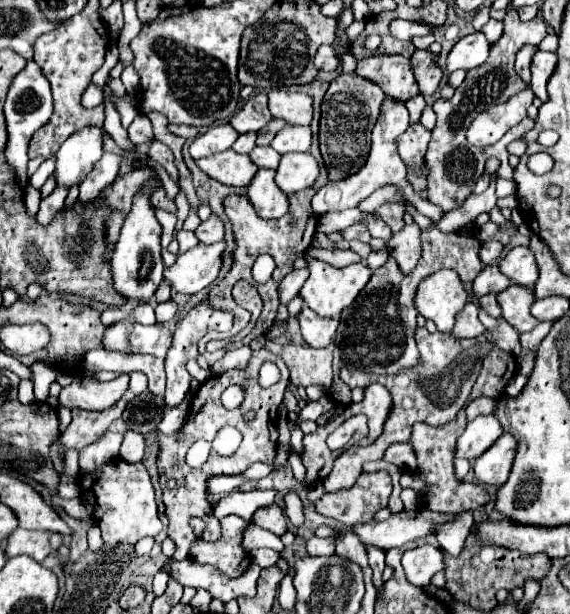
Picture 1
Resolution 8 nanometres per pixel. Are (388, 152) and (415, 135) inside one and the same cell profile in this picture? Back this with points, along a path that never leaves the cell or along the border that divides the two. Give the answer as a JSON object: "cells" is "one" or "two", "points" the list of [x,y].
{"cells":"two","points":[[411,124],[406,129],[406,132],[402,133],[402,136],[397,140],[399,154],[407,167],[407,184],[410,186]]}

